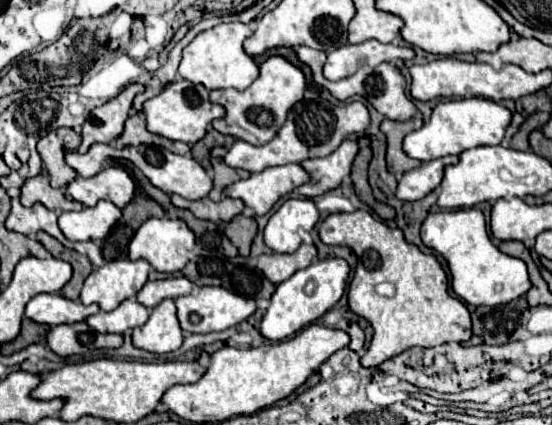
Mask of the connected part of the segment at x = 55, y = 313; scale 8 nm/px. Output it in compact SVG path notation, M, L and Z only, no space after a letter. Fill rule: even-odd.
M42 293L30 299L26 305L26 317L40 325L64 325L64 323L78 323L88 319L90 315L98 313L98 305L82 305L80 301L70 301L60 293Z

